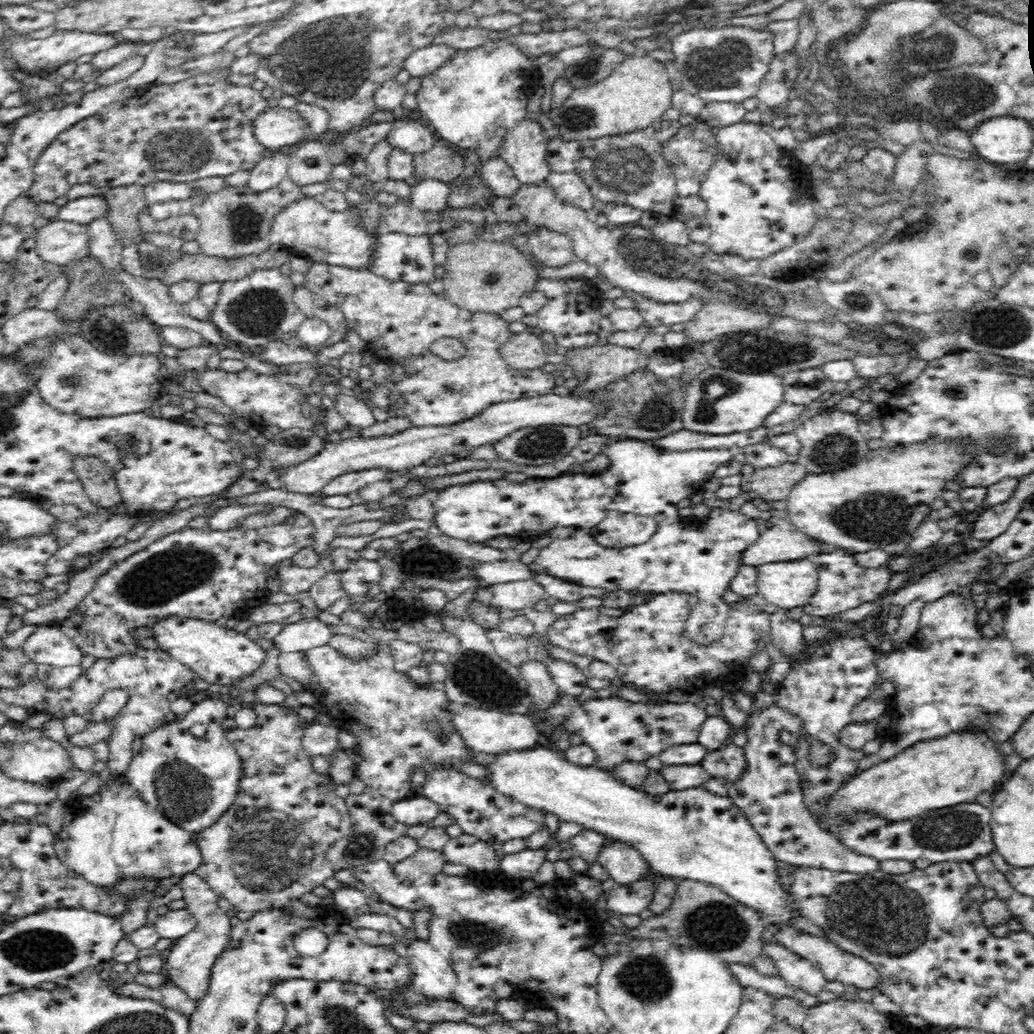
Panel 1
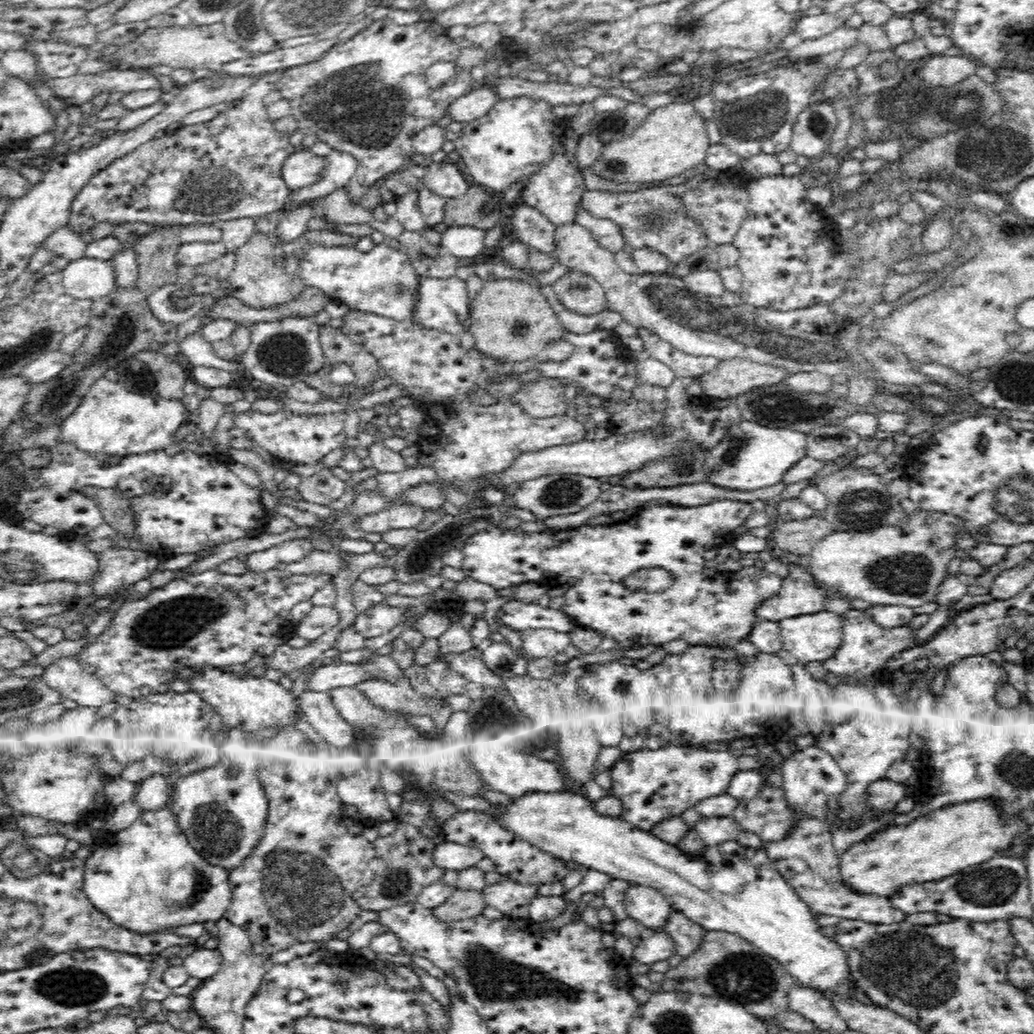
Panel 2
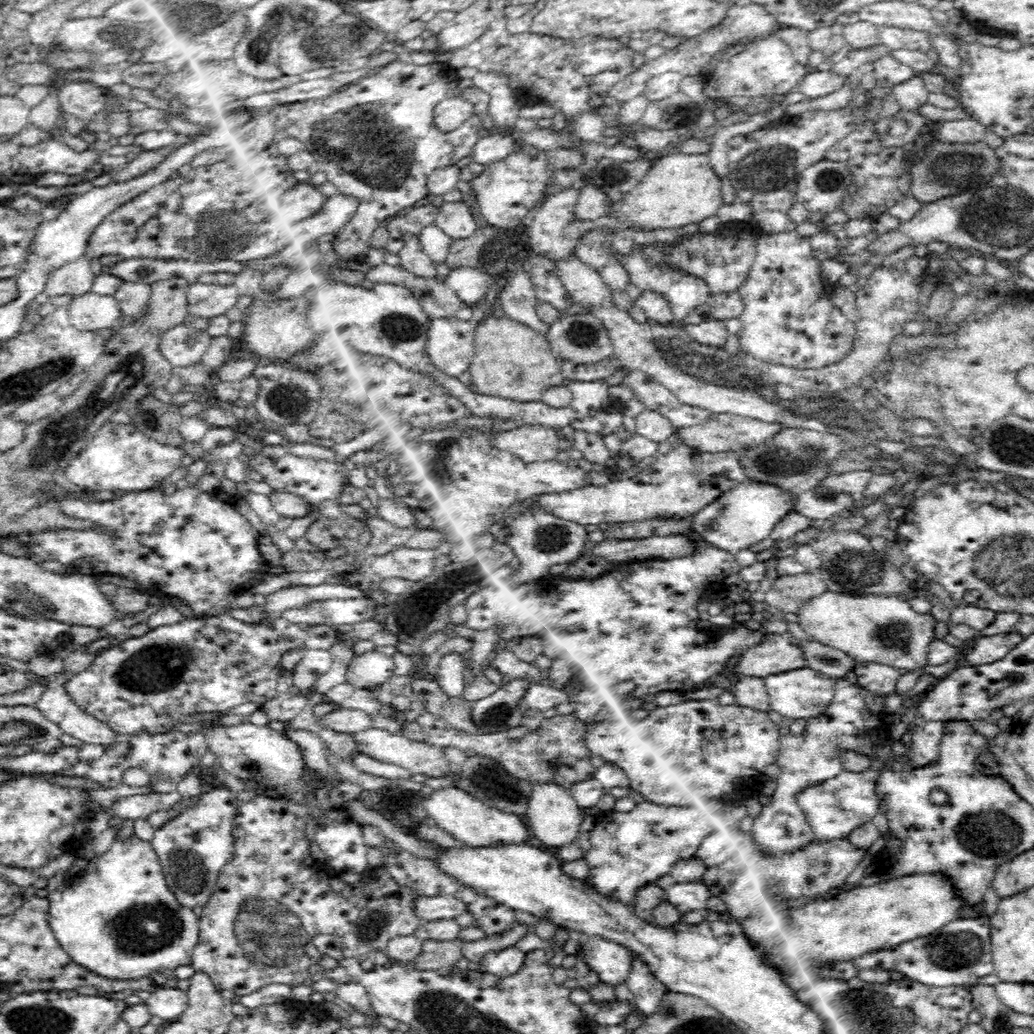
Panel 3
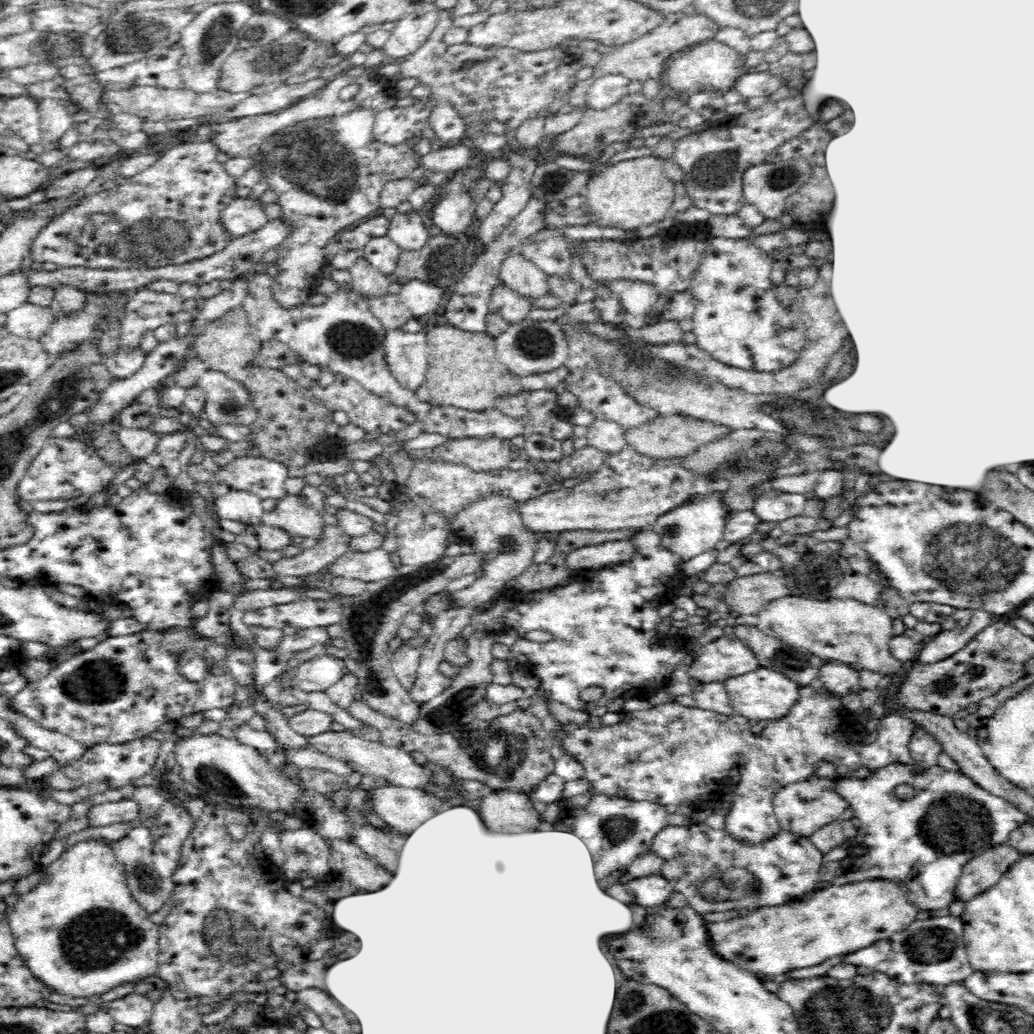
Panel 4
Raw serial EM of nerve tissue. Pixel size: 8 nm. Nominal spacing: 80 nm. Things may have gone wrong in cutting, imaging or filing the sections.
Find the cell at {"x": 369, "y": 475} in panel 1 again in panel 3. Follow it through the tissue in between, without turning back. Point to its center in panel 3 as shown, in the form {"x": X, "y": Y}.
{"x": 411, "y": 565}

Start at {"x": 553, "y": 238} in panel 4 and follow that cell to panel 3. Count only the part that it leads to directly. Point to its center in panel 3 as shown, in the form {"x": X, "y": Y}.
{"x": 594, "y": 250}

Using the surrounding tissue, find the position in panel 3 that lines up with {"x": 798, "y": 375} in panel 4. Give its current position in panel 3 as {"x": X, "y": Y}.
{"x": 846, "y": 375}

